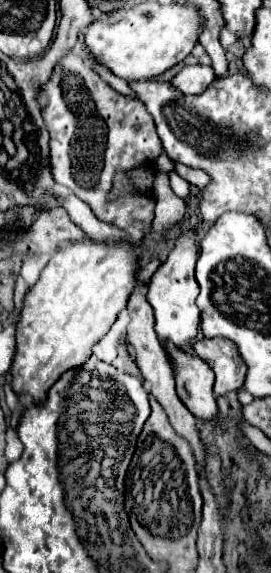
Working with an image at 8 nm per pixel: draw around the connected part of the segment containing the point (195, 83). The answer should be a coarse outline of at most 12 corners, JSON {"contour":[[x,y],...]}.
{"contour":[[183,67],[173,87],[185,95],[203,93],[215,79],[211,67]]}

